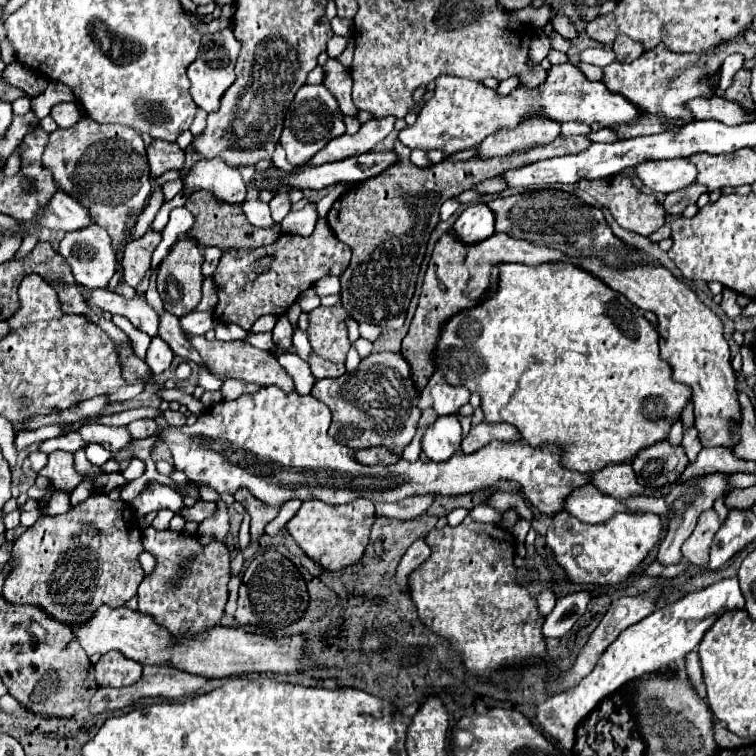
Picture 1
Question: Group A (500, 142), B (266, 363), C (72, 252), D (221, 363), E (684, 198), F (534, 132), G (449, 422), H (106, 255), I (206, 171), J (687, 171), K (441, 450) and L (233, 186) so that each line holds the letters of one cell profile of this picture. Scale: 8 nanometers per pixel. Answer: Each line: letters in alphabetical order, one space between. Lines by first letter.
A F
B D
C H
E
G K
I L
J

